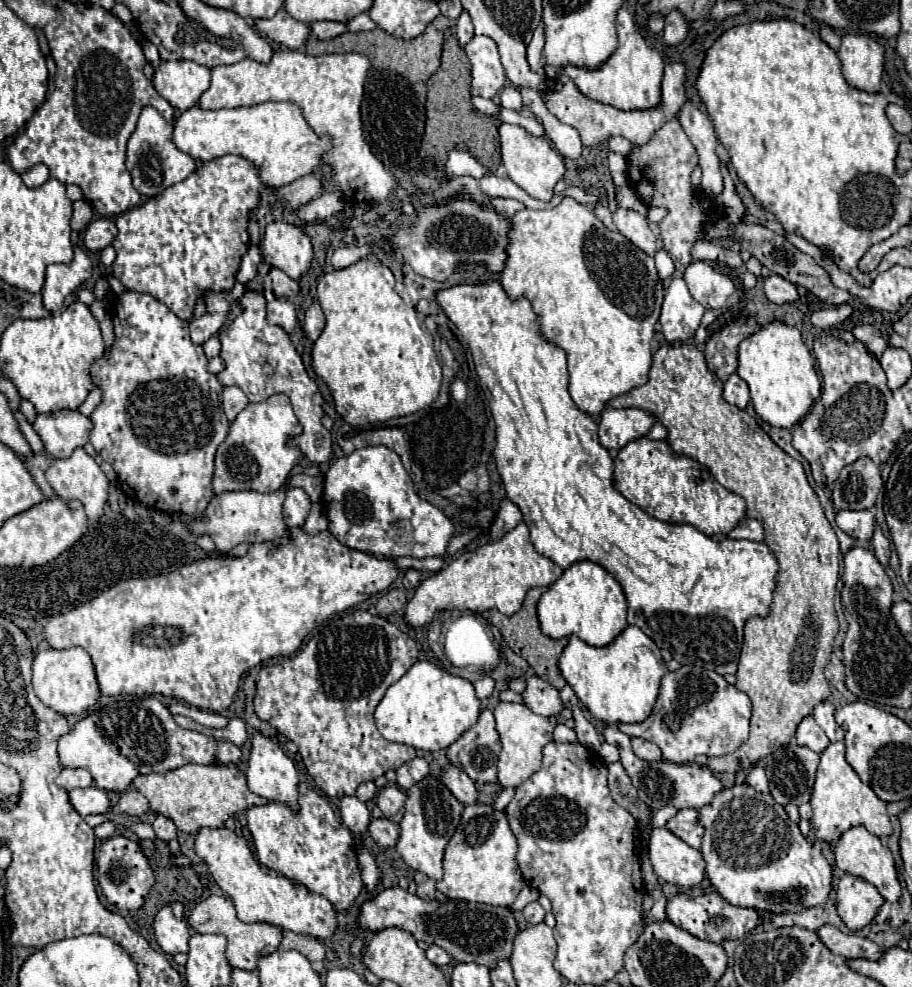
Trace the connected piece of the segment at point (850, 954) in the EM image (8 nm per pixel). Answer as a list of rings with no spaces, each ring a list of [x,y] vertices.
[[[822,926],[816,930],[816,934],[830,952],[844,956],[844,958],[878,960],[880,952],[882,952],[882,948],[878,944],[874,944],[872,940],[858,936],[858,934],[842,934],[834,926]]]

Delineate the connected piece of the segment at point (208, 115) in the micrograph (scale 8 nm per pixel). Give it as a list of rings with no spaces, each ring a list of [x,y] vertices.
[[[264,102],[232,110],[202,110],[200,106],[192,106],[174,118],[172,142],[178,150],[202,162],[238,154],[258,168],[260,182],[270,188],[282,188],[296,178],[310,174],[320,166],[318,160],[322,152],[330,148],[330,140],[326,140],[326,136],[314,136],[306,120],[302,120],[300,108],[290,102]]]

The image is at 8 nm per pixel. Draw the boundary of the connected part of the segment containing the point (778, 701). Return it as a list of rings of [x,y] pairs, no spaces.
[[[674,342],[660,346],[654,354],[654,362],[644,386],[636,386],[626,394],[620,394],[606,402],[608,408],[640,408],[652,414],[666,430],[666,442],[682,456],[688,456],[710,470],[710,474],[730,492],[740,494],[746,502],[746,516],[762,522],[764,542],[778,560],[776,590],[768,616],[752,616],[744,626],[744,644],[736,672],[736,688],[746,692],[752,700],[750,738],[732,754],[710,758],[708,768],[712,772],[738,772],[748,770],[754,762],[764,758],[772,746],[784,746],[796,734],[802,718],[812,714],[818,702],[824,702],[832,692],[824,678],[824,666],[830,662],[832,644],[838,634],[838,618],[834,608],[834,592],[840,572],[840,546],[836,532],[832,530],[824,508],[812,486],[806,480],[804,468],[798,460],[788,456],[776,446],[760,424],[744,410],[734,408],[722,396],[722,380],[714,376],[704,360],[704,354],[692,342]]]

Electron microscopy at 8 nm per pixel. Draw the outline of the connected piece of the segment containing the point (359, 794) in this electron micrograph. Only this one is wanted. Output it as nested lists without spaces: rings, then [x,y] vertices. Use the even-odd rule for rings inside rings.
[[[364,782],[364,784],[360,784],[358,790],[356,790],[356,798],[362,800],[362,802],[372,800],[374,794],[376,794],[376,786],[374,786],[374,782]]]

